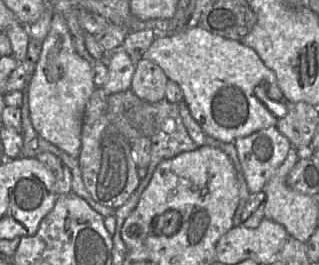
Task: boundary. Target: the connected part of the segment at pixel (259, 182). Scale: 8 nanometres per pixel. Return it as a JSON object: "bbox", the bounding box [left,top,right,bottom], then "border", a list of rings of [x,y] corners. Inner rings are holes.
{"bbox":[233,126,292,193],"border":[[[274,126],[239,137],[233,144],[251,193],[263,190],[292,147],[291,142]]]}

